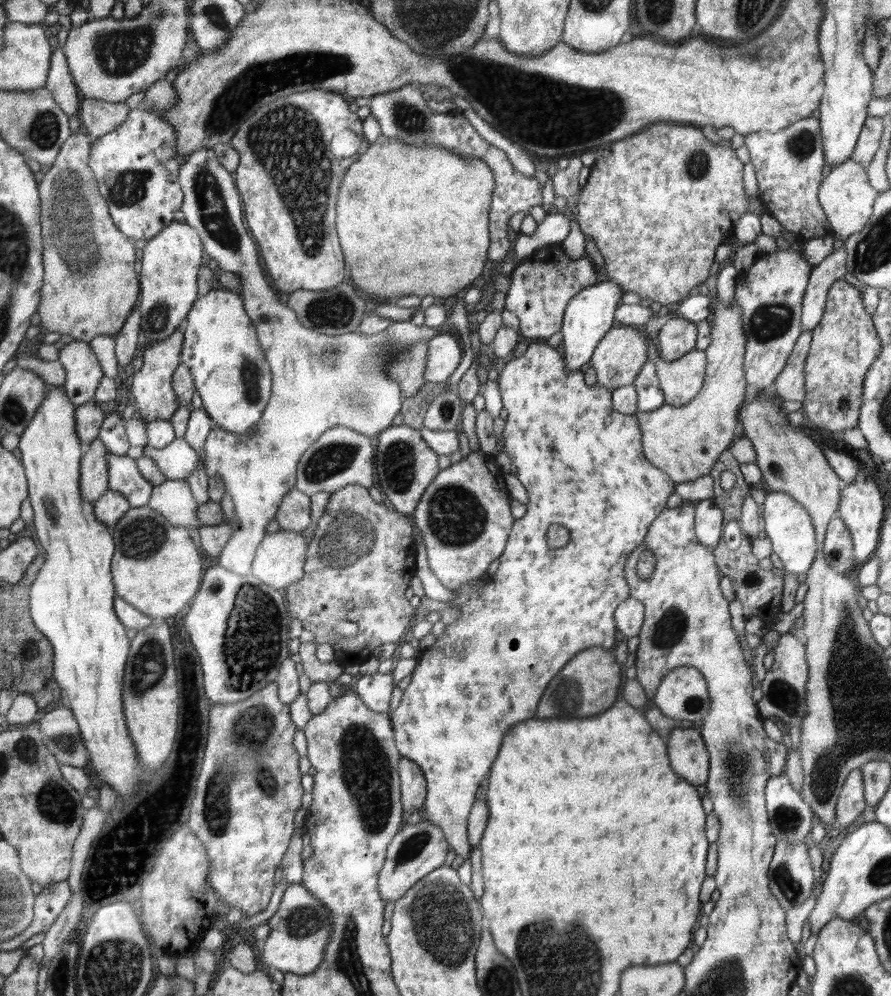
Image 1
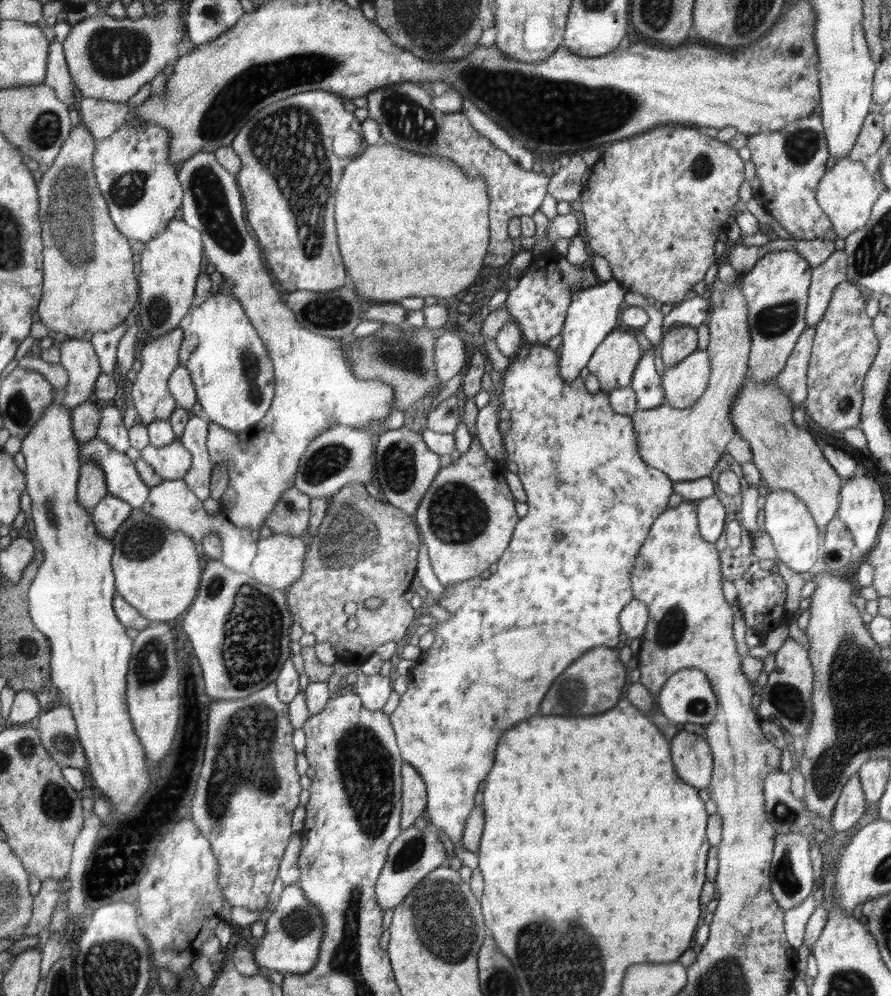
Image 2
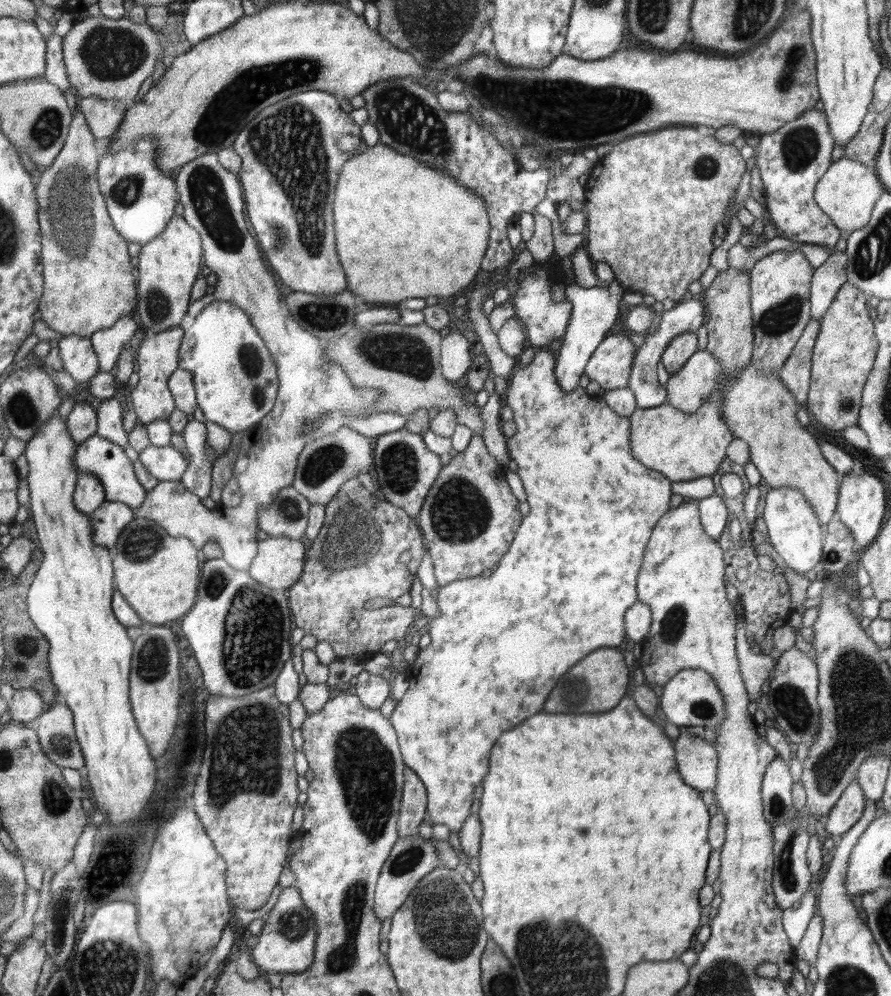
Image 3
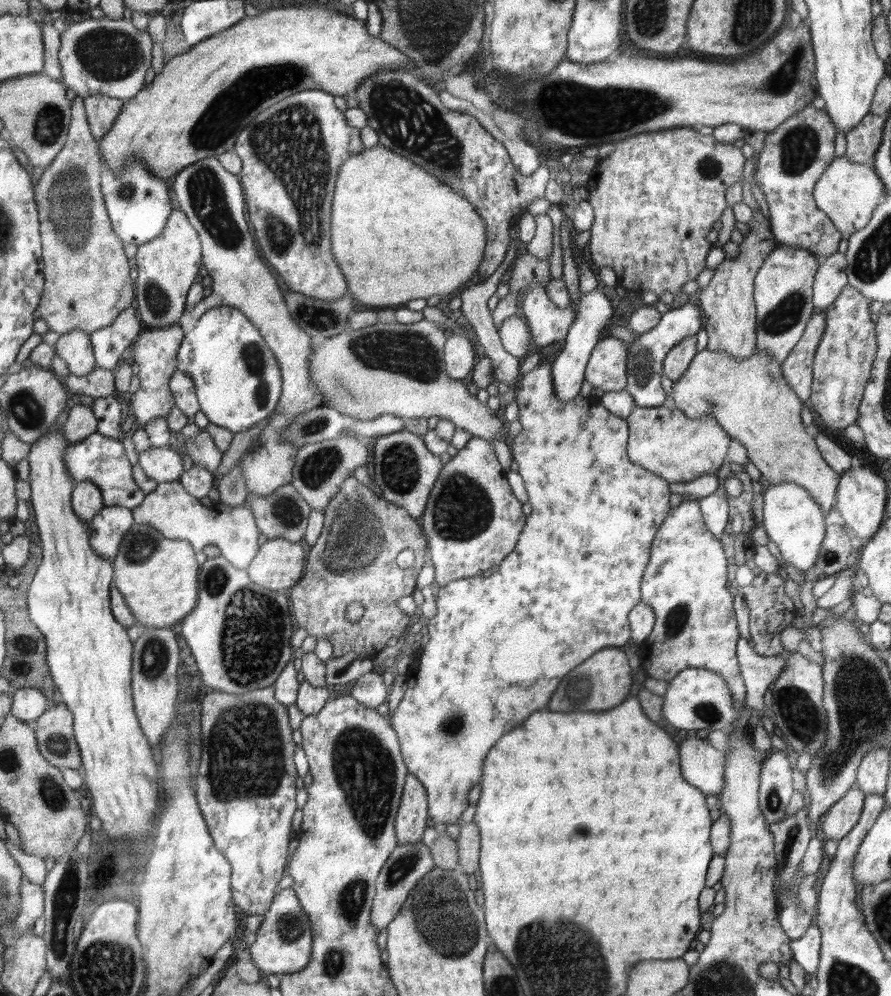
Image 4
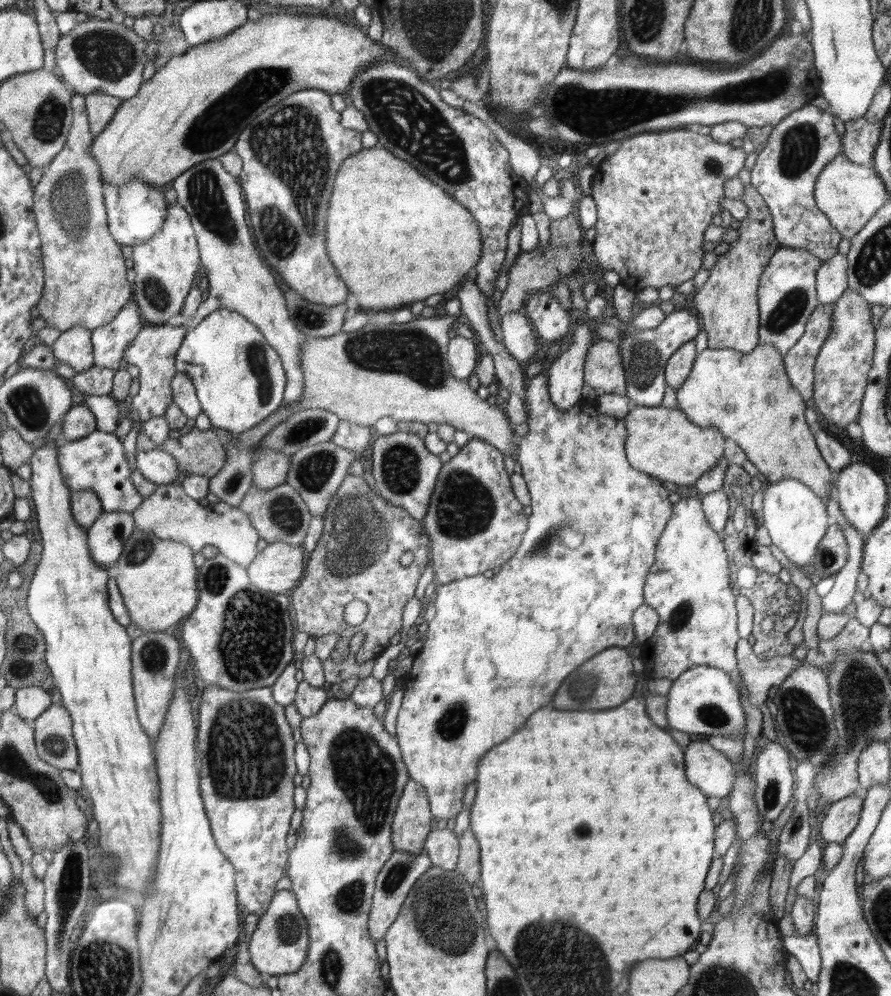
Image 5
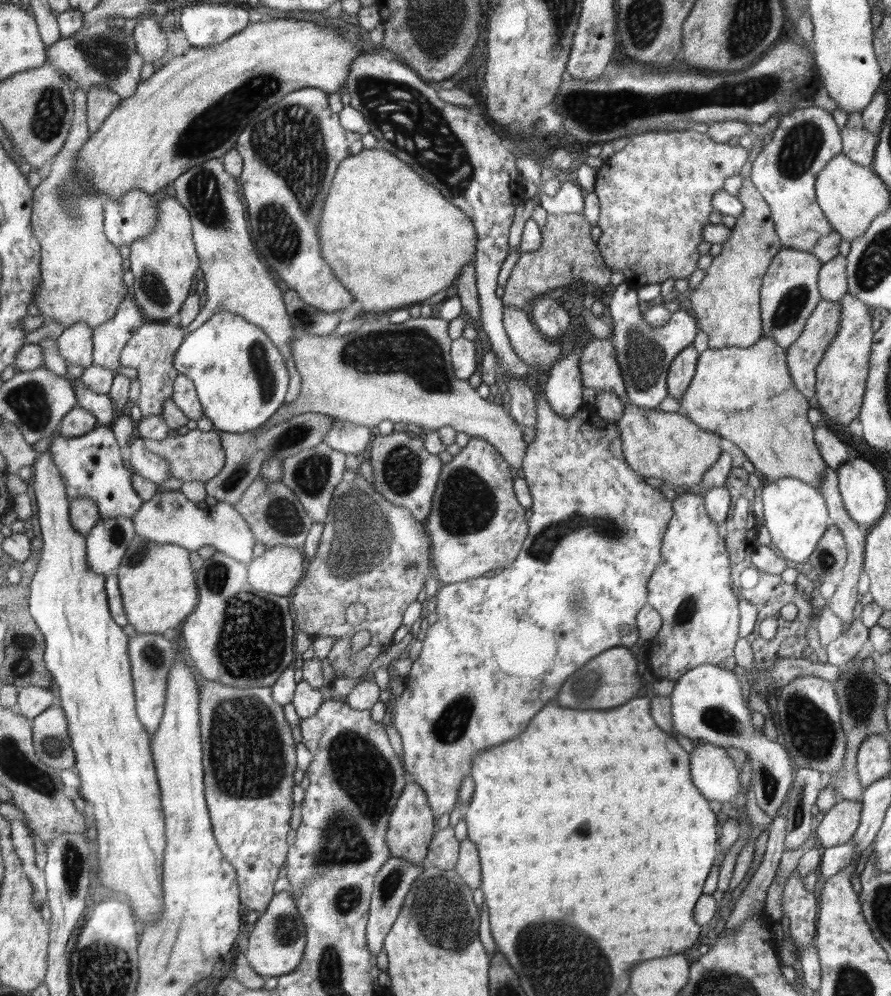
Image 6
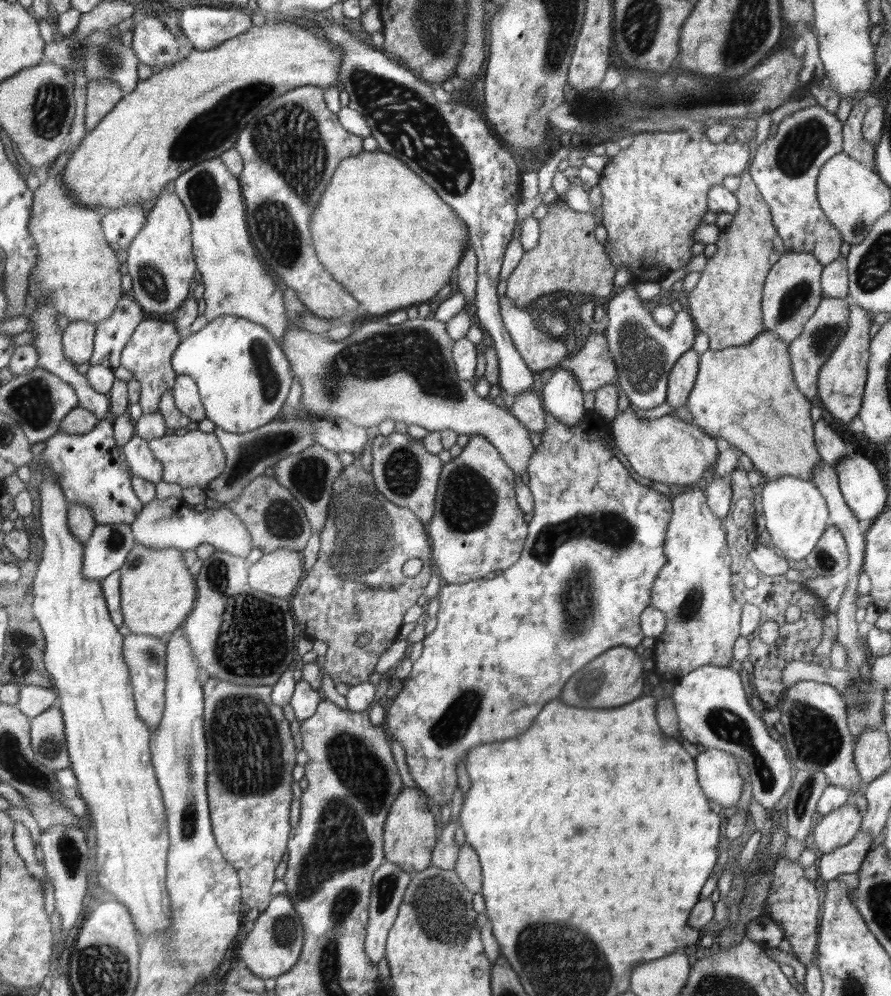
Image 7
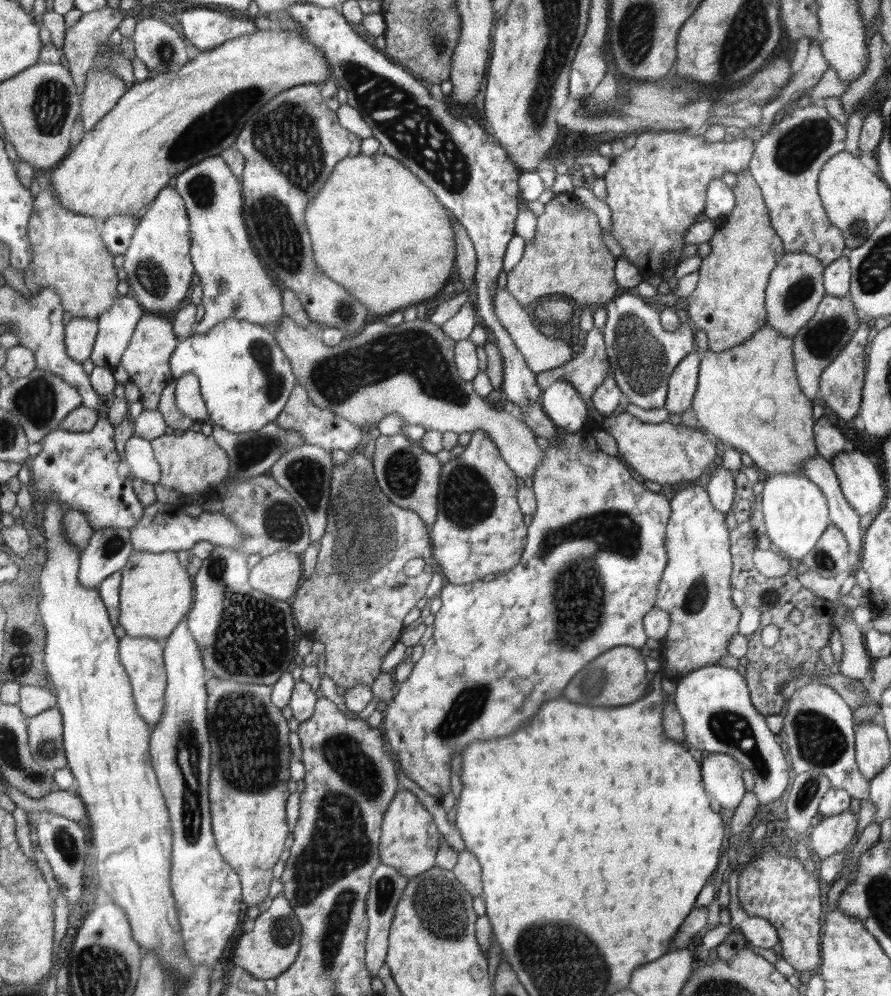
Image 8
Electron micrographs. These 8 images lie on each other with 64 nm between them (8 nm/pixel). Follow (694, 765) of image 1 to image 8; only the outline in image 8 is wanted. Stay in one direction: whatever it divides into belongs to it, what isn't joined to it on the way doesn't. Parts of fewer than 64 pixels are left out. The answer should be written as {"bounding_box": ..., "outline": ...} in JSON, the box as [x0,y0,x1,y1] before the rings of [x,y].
{"bounding_box":[700,752,746,811],"outline":[[[709,752],[700,763],[702,785],[711,799],[734,811],[746,792],[741,764],[729,754]]]}

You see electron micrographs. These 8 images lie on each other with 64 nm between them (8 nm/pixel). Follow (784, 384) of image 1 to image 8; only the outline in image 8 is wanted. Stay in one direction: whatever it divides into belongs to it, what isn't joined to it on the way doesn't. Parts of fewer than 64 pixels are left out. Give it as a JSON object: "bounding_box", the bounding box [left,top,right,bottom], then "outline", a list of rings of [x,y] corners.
{"bounding_box":[792,294,857,401],"outline":[[[826,294],[821,300],[815,316],[792,338],[792,354],[796,379],[800,390],[812,401],[818,394],[820,376],[824,368],[838,357],[857,328],[857,311],[851,299],[847,297],[830,297]]]}

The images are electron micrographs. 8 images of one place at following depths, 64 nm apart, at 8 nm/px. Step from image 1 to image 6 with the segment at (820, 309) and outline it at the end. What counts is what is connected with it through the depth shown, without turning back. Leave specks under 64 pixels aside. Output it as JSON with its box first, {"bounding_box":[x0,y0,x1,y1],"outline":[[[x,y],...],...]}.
{"bounding_box":[818,255,847,303],"outline":[[[836,255],[820,267],[818,288],[820,297],[838,303],[847,294],[847,256]]]}

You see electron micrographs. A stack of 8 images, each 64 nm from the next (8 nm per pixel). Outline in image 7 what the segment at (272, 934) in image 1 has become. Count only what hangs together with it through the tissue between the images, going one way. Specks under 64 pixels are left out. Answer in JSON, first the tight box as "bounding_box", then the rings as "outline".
{"bounding_box":[237,893,304,978],"outline":[[[285,893],[272,897],[269,906],[255,920],[254,928],[247,934],[238,950],[237,957],[245,962],[252,973],[260,978],[277,978],[298,962],[304,944],[304,927],[300,916],[294,909],[294,903]]]}

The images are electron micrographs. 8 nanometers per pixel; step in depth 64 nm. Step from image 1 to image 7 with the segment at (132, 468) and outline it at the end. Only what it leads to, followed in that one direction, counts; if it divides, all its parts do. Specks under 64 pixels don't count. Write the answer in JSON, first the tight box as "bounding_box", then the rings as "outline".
{"bounding_box":[37,420,143,525],"outline":[[[100,420],[87,434],[65,434],[60,429],[45,443],[37,469],[42,473],[42,467],[48,465],[56,473],[68,504],[80,503],[90,507],[96,525],[132,524],[143,504],[132,488],[132,474],[123,462],[122,450],[112,436],[110,422]]]}

